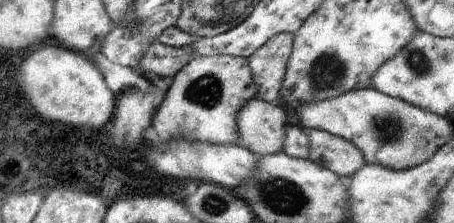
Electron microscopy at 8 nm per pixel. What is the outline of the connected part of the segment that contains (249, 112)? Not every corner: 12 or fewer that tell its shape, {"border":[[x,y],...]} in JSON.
{"border":[[250,99],[236,117],[243,146],[283,151],[294,121],[284,104]]}

